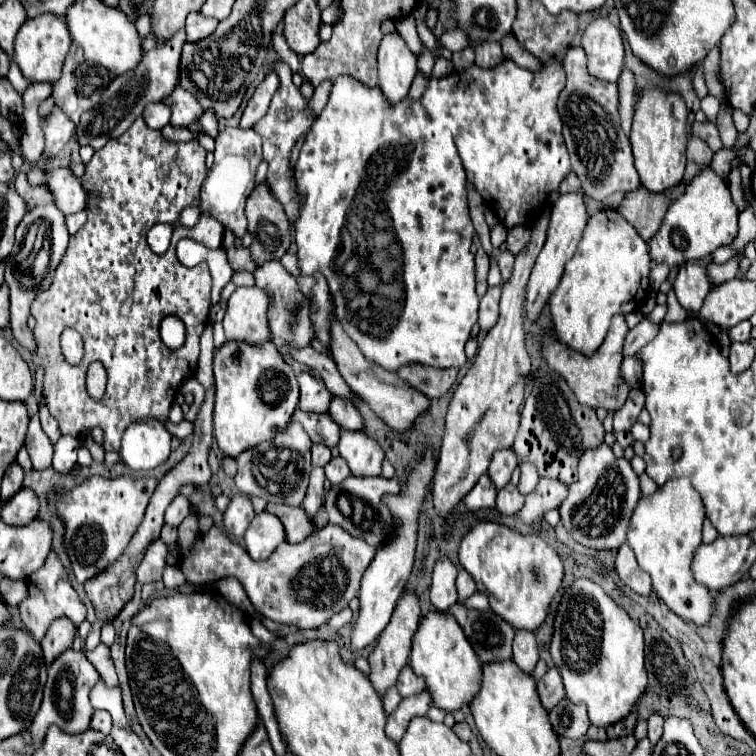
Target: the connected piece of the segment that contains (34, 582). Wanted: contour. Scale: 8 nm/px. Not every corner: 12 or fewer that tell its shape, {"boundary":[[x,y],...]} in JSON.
{"boundary":[[55,550],[27,578],[19,604],[38,642],[61,616],[75,626],[87,608]]}

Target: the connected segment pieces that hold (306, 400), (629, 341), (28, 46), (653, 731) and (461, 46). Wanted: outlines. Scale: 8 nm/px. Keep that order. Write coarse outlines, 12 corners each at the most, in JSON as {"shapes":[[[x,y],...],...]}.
{"shapes":[[[301,372],[299,408],[325,414],[333,394],[313,372]],[[645,316],[625,338],[625,356],[655,338],[659,324]],[[39,14],[19,28],[13,58],[29,82],[57,82],[71,36]],[[651,714],[649,740],[655,746],[663,734],[663,722],[659,714]],[[450,28],[441,36],[444,47],[452,52],[471,46],[466,33]]]}

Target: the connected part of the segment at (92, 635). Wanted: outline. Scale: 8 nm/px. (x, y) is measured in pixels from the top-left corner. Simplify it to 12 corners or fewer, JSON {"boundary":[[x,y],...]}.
{"boundary":[[96,619],[86,640],[85,650],[93,650],[101,643],[103,622]]}

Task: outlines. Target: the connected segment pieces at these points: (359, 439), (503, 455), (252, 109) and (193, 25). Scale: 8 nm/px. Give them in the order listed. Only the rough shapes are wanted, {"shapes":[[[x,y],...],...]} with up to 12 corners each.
{"shapes":[[[343,430],[339,452],[353,476],[379,476],[385,452],[365,432]],[[513,448],[495,450],[489,476],[501,490],[519,460]],[[269,72],[247,102],[241,128],[253,124],[267,112],[279,88],[279,78]],[[201,12],[187,16],[187,42],[207,38],[219,22]]]}

